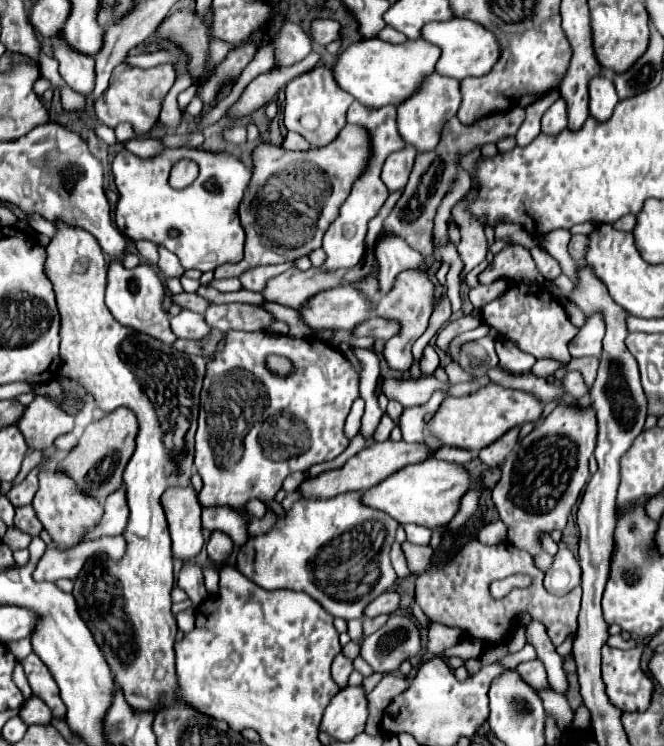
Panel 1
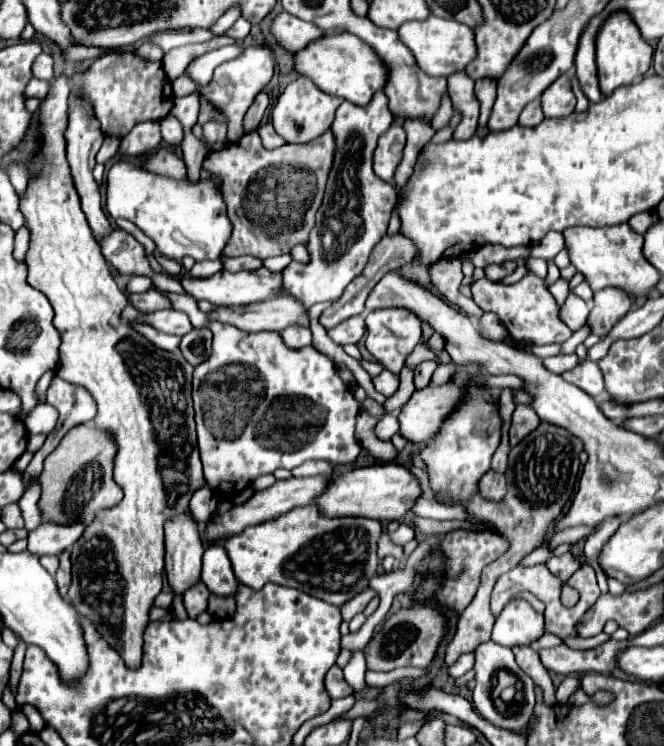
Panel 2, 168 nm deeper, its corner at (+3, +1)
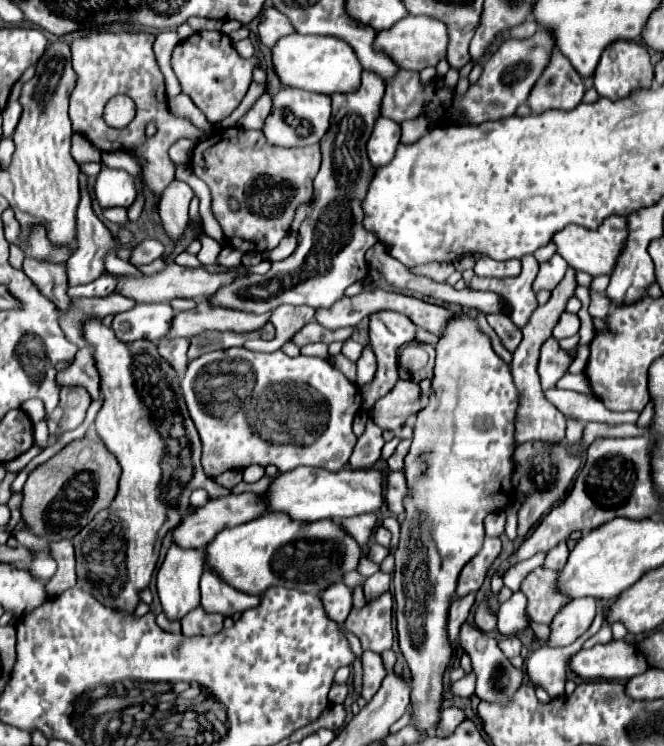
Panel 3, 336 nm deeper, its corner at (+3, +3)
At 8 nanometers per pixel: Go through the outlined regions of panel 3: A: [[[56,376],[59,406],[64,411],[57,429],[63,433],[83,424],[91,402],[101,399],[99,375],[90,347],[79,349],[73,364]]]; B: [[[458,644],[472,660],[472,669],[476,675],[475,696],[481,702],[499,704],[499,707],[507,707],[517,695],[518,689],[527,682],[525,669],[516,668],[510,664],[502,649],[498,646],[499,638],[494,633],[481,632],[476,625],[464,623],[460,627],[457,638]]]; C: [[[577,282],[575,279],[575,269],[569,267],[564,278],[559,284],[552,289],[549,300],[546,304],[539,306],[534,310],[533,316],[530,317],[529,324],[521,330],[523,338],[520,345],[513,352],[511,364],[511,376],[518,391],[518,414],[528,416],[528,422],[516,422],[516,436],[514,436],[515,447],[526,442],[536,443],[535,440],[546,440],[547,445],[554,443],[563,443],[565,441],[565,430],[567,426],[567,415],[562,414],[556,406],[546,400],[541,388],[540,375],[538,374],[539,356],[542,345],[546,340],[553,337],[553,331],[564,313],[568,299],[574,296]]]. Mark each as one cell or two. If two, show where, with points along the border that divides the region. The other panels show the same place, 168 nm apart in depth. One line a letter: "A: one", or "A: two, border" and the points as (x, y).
A: two, border (59, 389), (79, 386), (91, 401)
B: one
C: one

